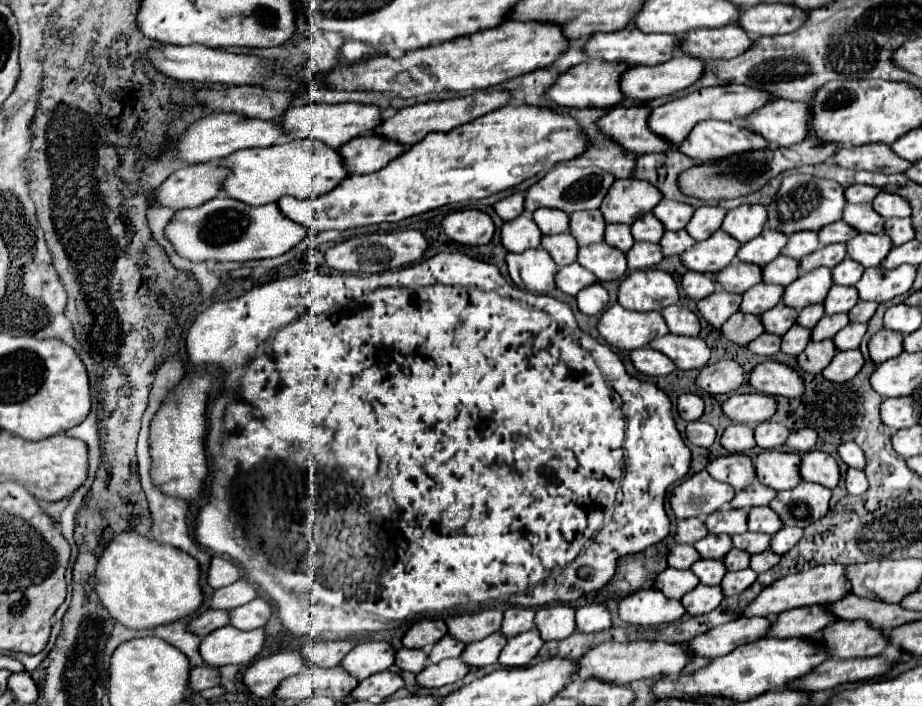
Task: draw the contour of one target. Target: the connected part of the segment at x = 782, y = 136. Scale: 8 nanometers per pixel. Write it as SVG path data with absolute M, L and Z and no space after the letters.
M773 100L761 110L753 110L745 120L743 128L749 128L753 134L761 134L769 146L793 146L807 138L809 130L809 106L805 102L791 100Z

